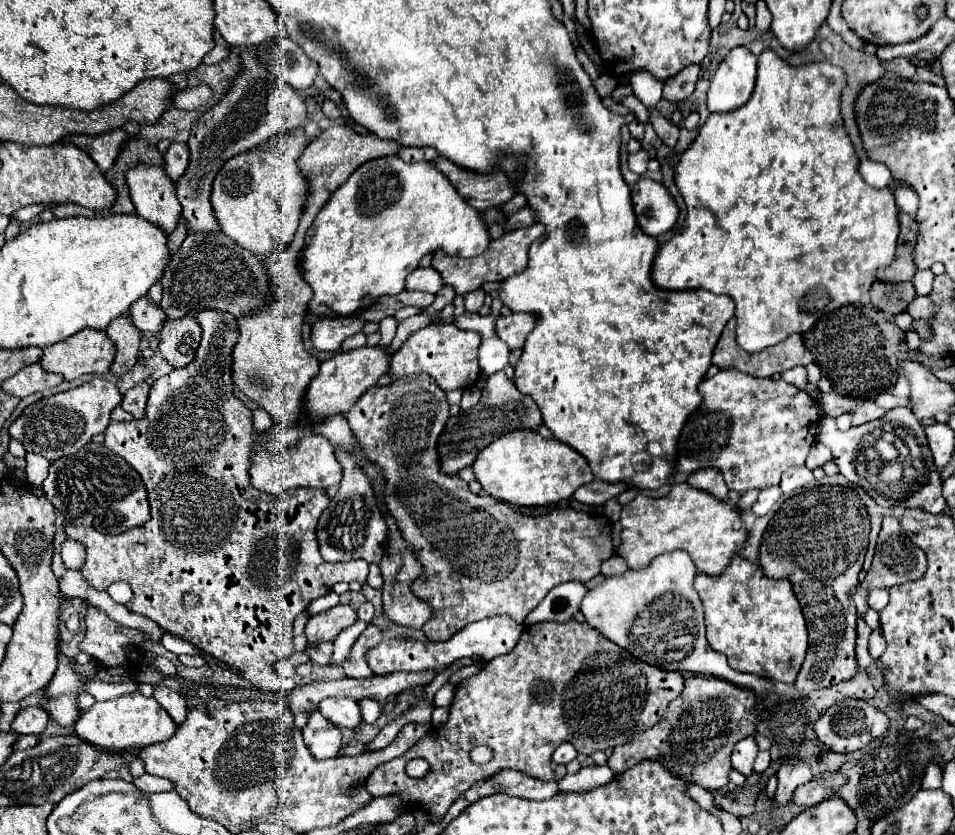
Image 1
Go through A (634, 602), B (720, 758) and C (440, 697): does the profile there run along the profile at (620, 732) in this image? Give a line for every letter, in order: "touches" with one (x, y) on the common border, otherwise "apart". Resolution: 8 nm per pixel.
A: touches (628, 651)
B: touches (651, 726)
C: touches (453, 696)

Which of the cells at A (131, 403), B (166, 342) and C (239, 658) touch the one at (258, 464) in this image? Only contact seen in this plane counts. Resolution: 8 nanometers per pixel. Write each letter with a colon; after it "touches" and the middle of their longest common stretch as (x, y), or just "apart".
A: apart
B: apart
C: touches (257, 488)

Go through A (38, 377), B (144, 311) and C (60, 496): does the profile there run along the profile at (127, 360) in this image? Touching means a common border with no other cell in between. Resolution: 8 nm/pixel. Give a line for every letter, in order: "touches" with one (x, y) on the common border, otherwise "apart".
A: apart
B: touches (134, 325)
C: apart

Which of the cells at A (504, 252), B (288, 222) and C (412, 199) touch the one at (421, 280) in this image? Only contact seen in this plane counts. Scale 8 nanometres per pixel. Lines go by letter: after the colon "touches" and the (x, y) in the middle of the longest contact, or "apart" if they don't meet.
A: touches (439, 273)
B: apart
C: touches (408, 275)

